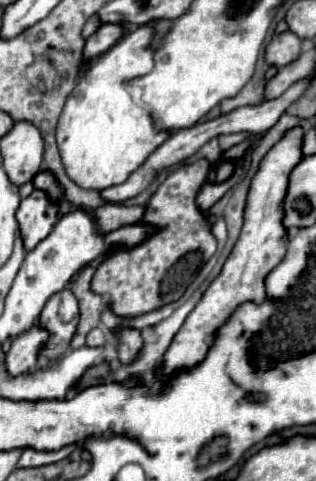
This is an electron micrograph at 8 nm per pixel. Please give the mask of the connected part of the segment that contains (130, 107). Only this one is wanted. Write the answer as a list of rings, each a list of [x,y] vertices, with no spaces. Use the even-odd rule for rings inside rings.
[[[154,21],[140,25],[136,31],[120,39],[80,77],[64,105],[56,131],[58,149],[66,175],[82,189],[102,191],[124,183],[128,175],[170,137],[170,131],[164,129],[148,109],[134,101],[128,87],[128,81],[146,75],[154,67],[152,39]]]

